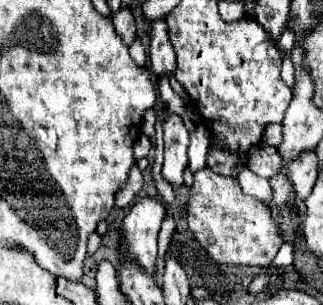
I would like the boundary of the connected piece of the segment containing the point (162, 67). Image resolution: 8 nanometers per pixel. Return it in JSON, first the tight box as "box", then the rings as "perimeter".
{"box":[150,19,176,77],"perimeter":[[[164,19],[152,21],[152,33],[150,33],[150,71],[160,77],[172,77],[176,71],[176,53],[168,39],[168,27]]]}

